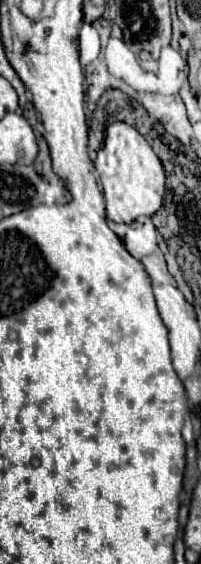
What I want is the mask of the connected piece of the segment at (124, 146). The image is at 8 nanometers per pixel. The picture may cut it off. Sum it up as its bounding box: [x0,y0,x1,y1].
[95,122,165,224]

